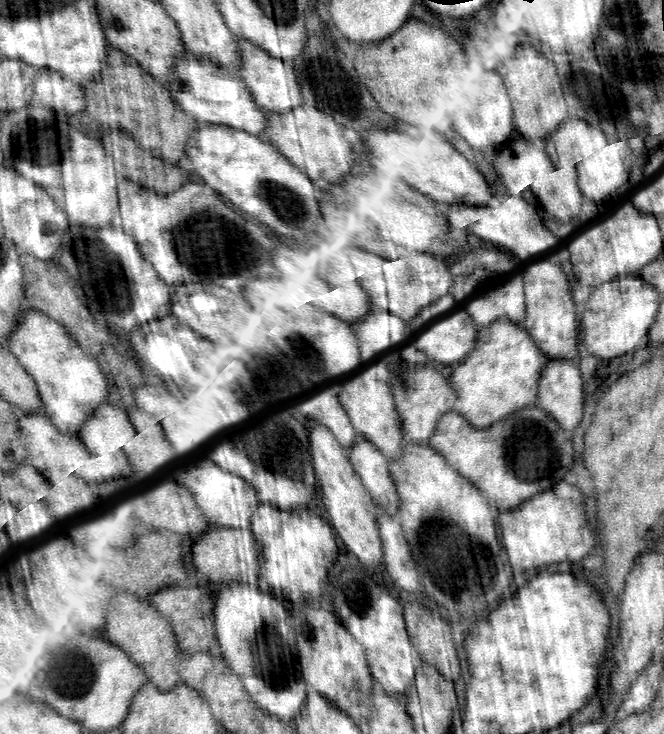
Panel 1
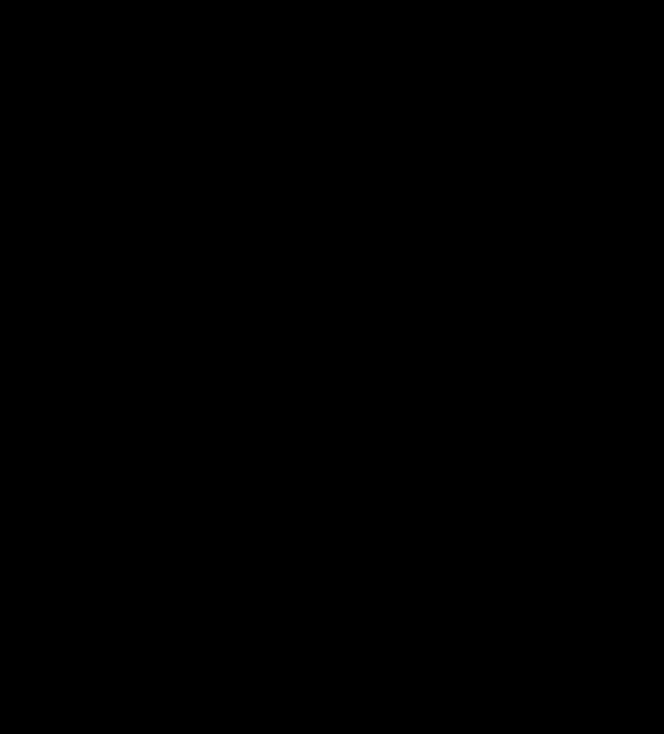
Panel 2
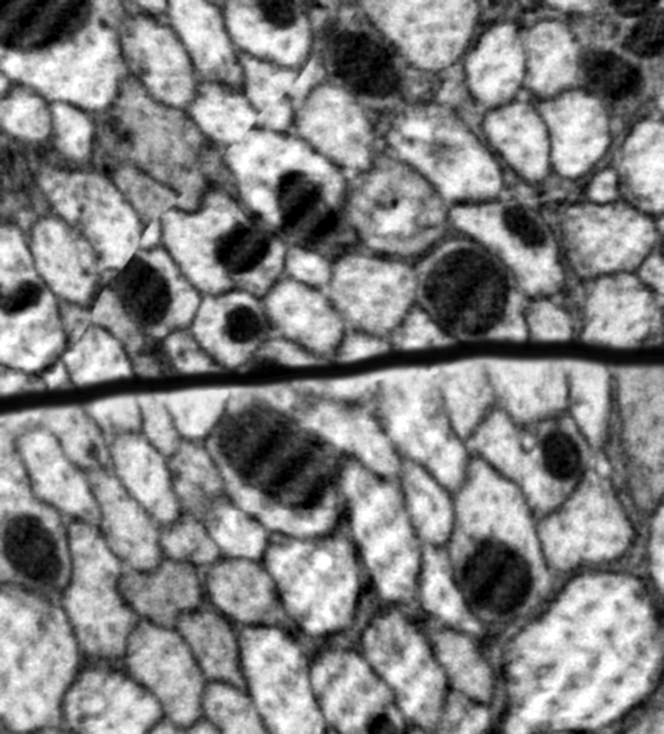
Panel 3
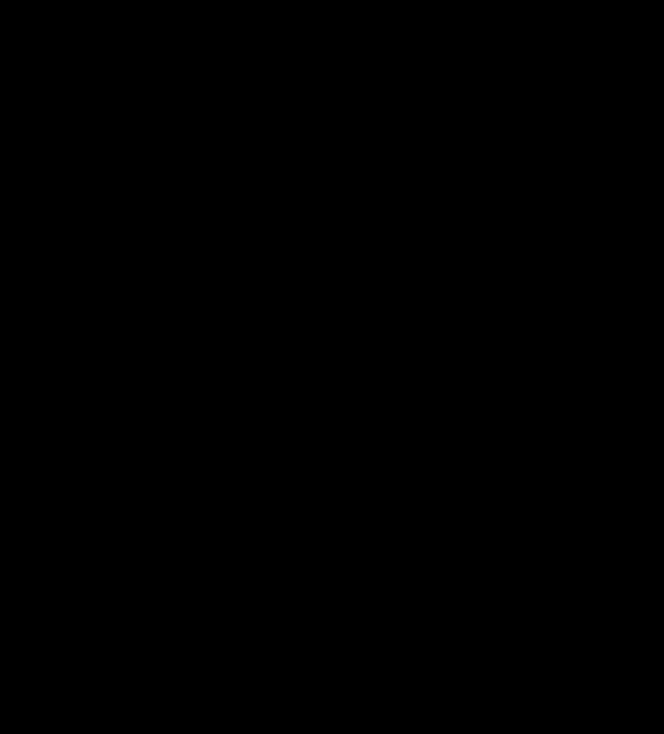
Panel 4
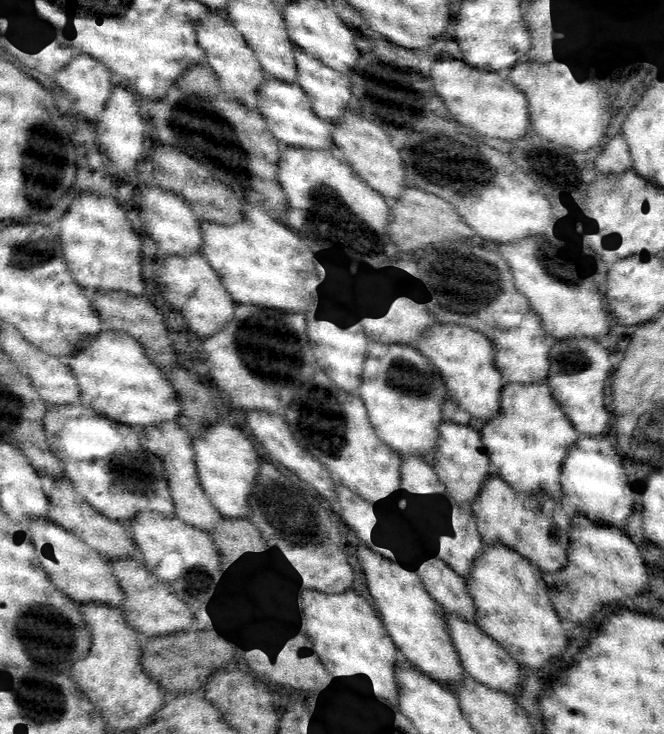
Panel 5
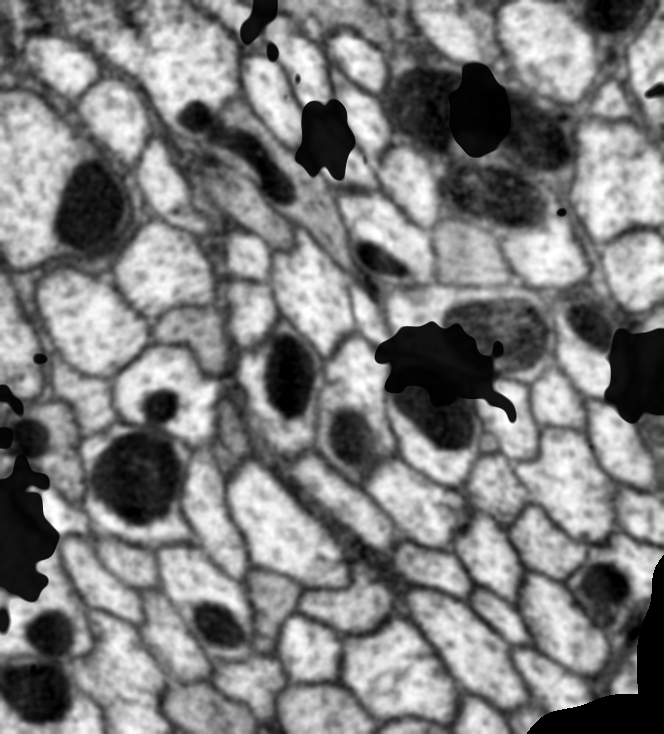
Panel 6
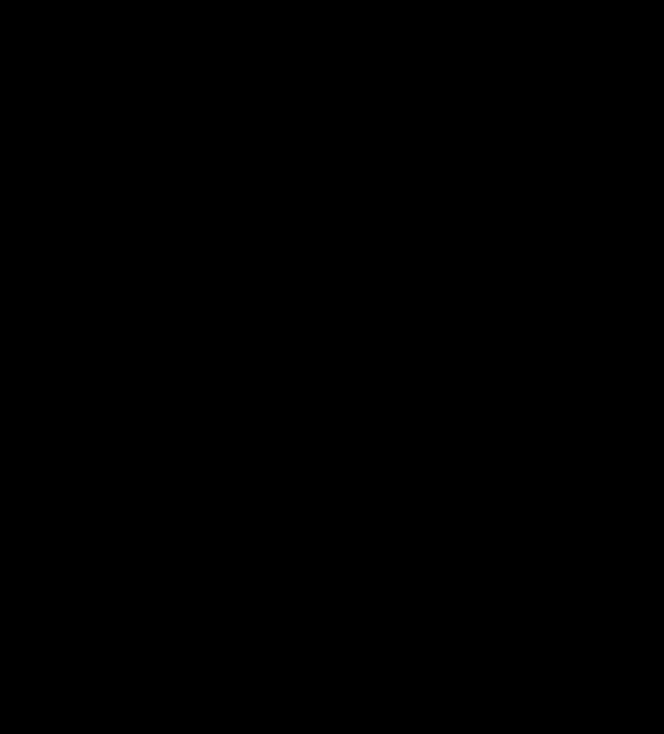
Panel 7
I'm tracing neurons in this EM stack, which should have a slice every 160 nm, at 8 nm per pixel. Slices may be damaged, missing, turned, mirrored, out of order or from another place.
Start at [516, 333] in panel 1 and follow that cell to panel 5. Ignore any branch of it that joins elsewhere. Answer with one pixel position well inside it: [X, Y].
[528, 441]

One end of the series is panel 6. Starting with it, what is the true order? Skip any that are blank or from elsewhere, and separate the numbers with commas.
6, 5, 3, 1

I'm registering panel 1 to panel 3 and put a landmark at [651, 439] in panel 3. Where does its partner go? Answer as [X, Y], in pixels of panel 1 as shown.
[640, 458]

